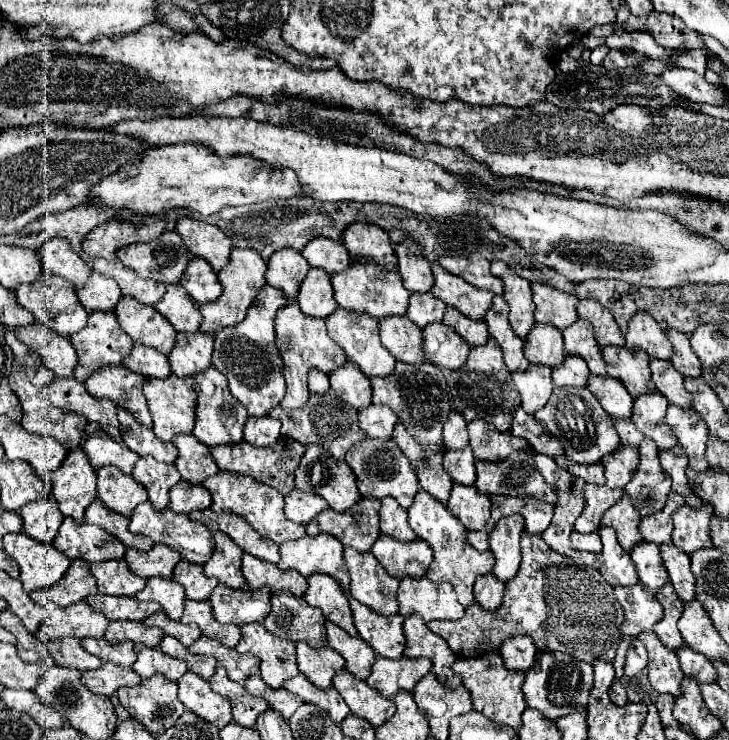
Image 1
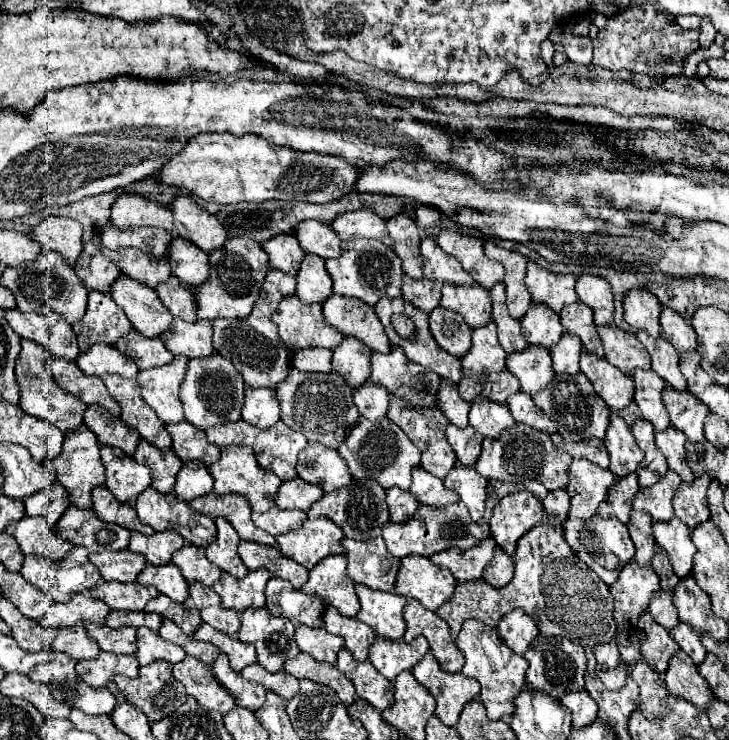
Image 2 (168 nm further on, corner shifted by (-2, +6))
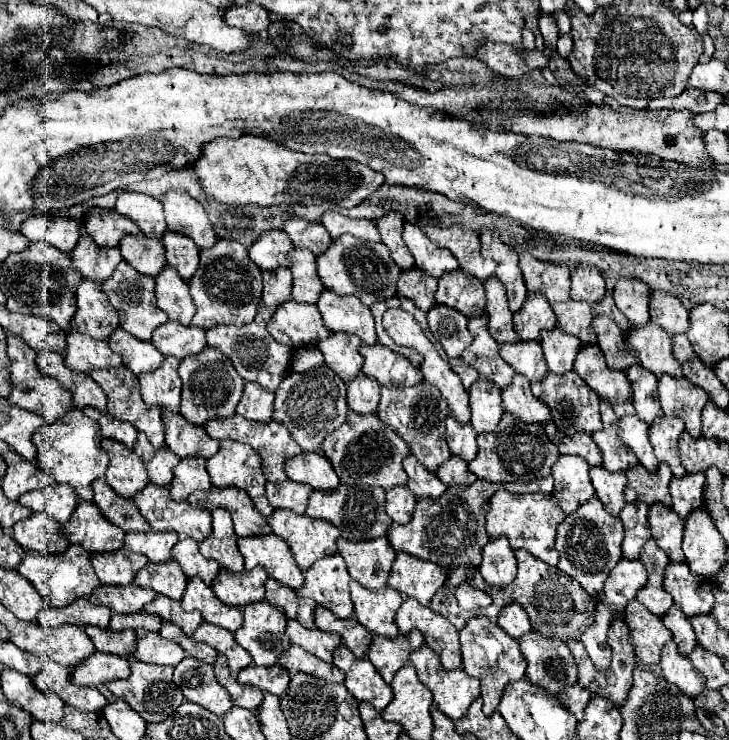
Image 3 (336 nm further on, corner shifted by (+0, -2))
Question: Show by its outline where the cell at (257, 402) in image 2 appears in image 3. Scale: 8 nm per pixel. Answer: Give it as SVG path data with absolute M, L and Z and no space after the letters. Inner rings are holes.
M245 383L245 391L237 405L237 413L249 421L267 423L273 415L273 399L275 395L261 389L257 383Z

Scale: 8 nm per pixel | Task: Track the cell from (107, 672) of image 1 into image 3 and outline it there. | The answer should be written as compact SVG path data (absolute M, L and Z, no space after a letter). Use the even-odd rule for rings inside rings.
M93 653L83 663L73 669L71 681L81 687L95 687L99 683L127 679L129 677L129 659L119 655L105 655Z

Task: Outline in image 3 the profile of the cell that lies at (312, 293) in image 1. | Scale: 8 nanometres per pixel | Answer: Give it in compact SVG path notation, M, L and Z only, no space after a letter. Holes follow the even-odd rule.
M293 249L289 257L289 269L293 273L293 299L301 303L317 303L325 287L315 269L315 255L305 249Z

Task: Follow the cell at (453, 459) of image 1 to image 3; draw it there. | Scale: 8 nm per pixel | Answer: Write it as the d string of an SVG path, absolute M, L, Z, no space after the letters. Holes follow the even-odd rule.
M447 417L445 425L447 425L445 439L447 439L447 445L449 445L451 453L461 457L463 461L471 463L475 459L475 455L477 455L477 443L475 443L477 433L473 431L473 427L469 423L459 425L453 417Z

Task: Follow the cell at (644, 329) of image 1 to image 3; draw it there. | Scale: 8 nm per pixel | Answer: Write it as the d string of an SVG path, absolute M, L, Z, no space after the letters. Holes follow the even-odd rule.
M619 279L613 291L617 309L629 319L633 327L649 323L649 287L639 279Z

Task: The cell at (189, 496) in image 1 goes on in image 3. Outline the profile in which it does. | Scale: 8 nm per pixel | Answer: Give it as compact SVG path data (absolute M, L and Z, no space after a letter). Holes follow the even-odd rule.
M191 457L183 459L175 469L173 469L173 481L169 487L169 495L177 501L187 499L193 491L209 491L211 481L205 469L205 459L201 457Z

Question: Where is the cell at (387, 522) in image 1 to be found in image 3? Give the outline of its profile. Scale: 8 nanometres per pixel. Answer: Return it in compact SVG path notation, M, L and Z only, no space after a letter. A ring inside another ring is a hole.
M393 487L387 491L387 505L385 511L393 519L393 523L409 523L413 517L413 509L417 499L411 495L407 487Z

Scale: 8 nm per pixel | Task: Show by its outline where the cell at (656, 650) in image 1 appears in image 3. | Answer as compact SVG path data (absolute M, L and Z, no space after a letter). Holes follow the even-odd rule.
M631 601L625 609L625 623L639 663L655 671L661 661L661 649L673 639L669 629L657 615L651 615L651 611L641 607L637 601Z

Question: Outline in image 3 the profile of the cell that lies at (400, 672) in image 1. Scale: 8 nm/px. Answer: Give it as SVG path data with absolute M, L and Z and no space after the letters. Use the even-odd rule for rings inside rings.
M411 631L409 637L397 635L395 639L375 637L367 651L367 659L385 679L385 683L391 683L393 675L409 661L409 655L421 645L423 645L421 631Z

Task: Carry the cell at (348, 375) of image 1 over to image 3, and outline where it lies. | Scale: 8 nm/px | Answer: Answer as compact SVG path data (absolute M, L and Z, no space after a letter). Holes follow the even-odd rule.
M333 333L329 339L319 343L321 353L325 355L325 363L341 377L345 383L353 381L355 375L361 373L363 357L359 353L361 339L351 333Z

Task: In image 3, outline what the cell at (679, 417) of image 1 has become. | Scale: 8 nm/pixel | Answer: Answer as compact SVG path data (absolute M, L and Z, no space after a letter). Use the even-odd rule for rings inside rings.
M661 375L659 379L659 403L667 417L681 417L685 421L685 429L693 439L701 437L701 411L709 395L689 383L687 379L673 379L669 375Z

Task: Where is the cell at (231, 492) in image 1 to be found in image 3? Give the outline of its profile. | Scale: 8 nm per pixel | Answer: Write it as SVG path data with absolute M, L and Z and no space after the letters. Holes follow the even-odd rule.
M221 441L219 453L207 459L207 473L215 487L245 489L257 511L269 519L275 511L265 499L265 477L255 449L237 441Z

